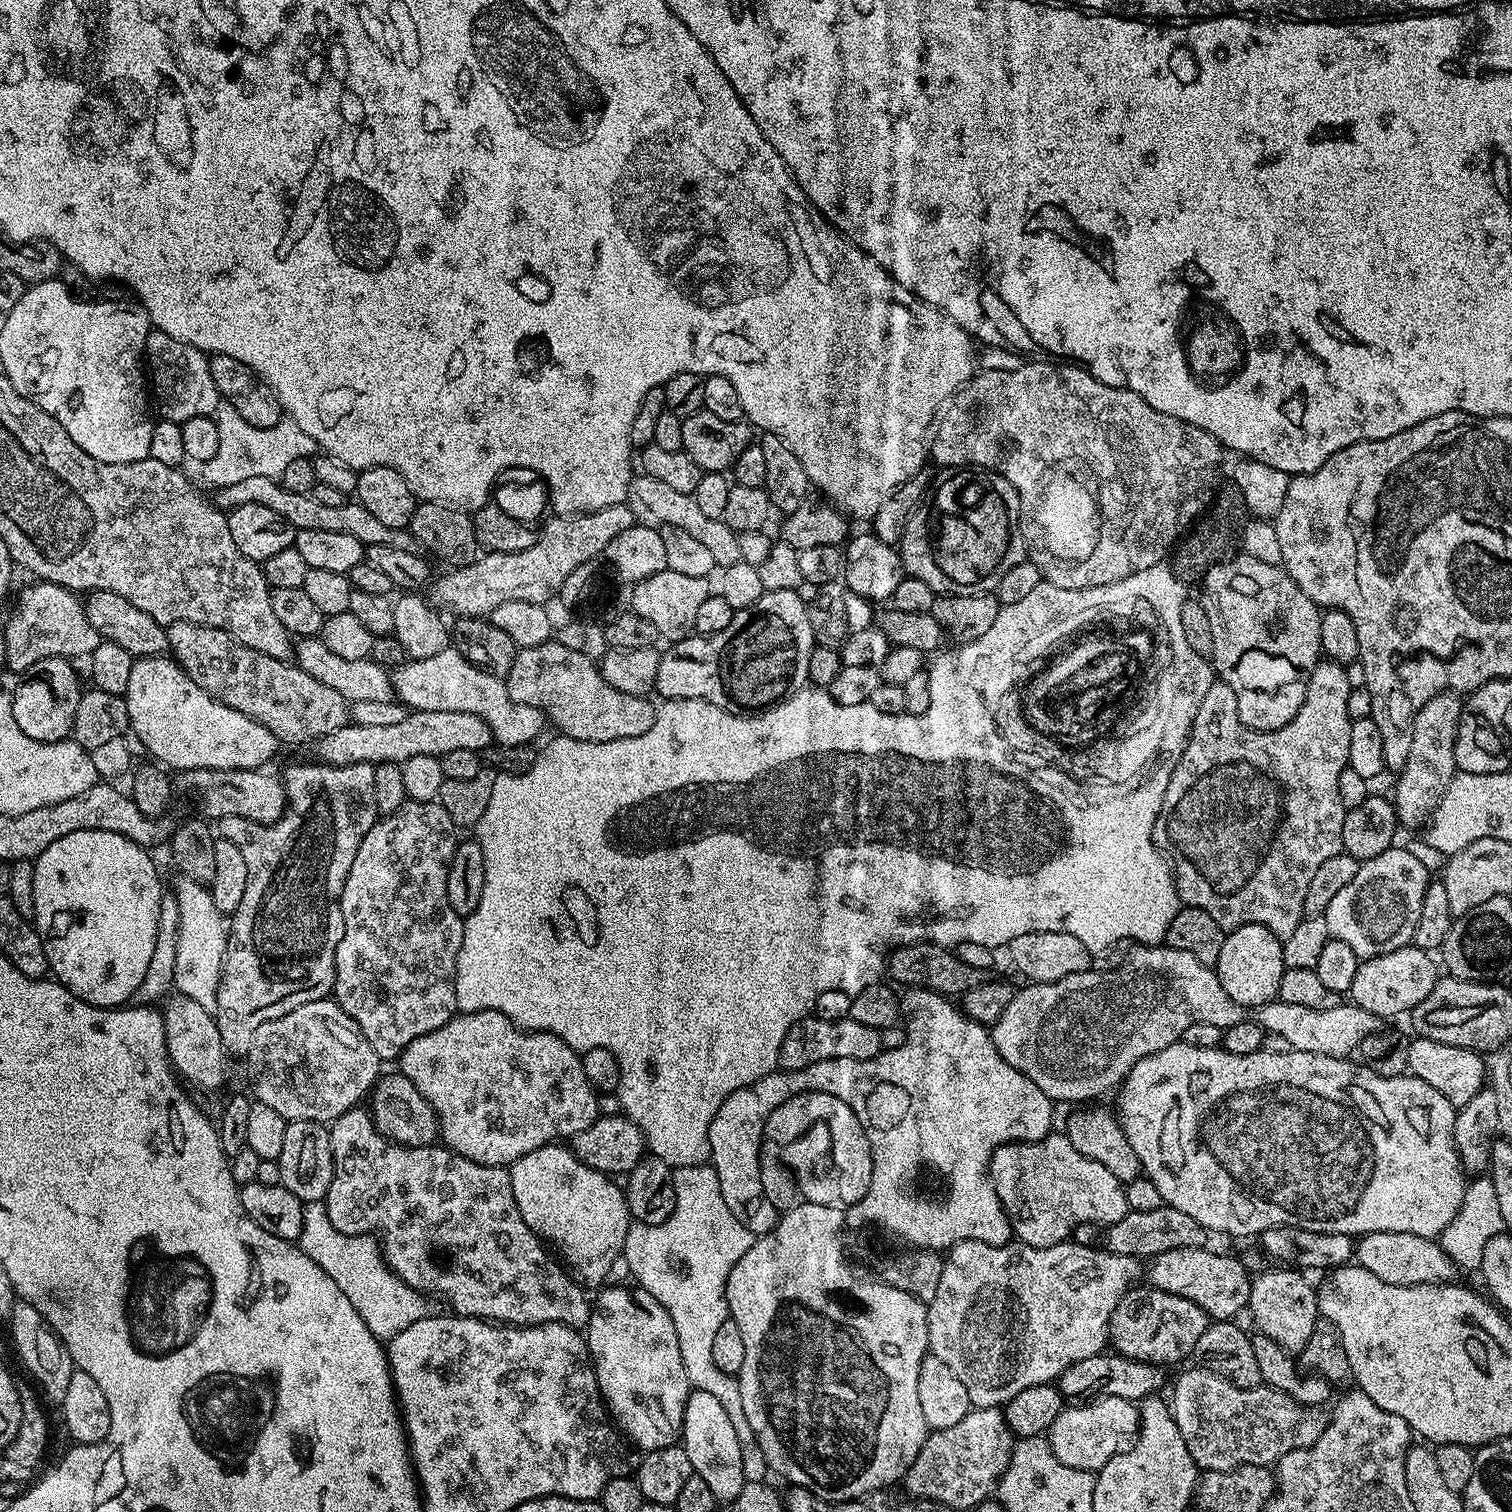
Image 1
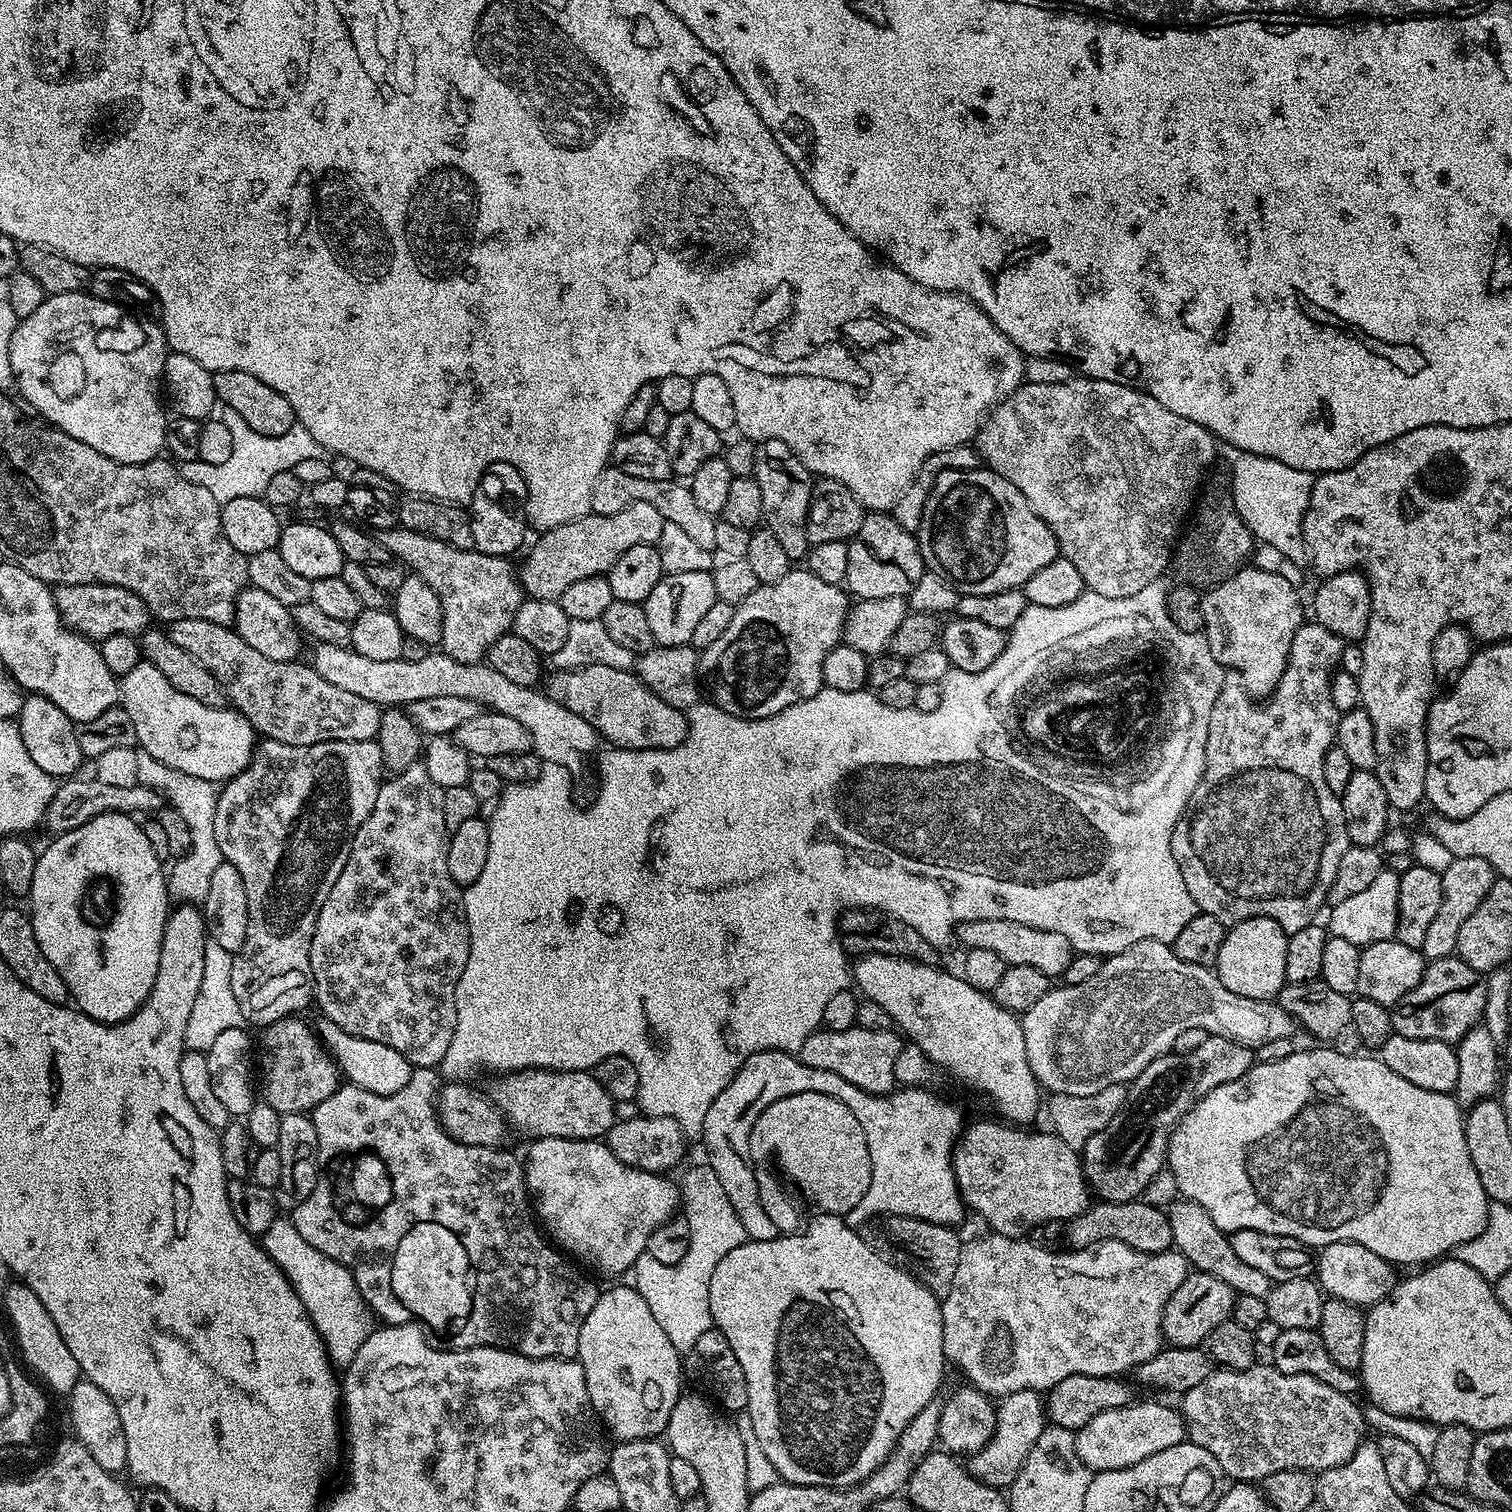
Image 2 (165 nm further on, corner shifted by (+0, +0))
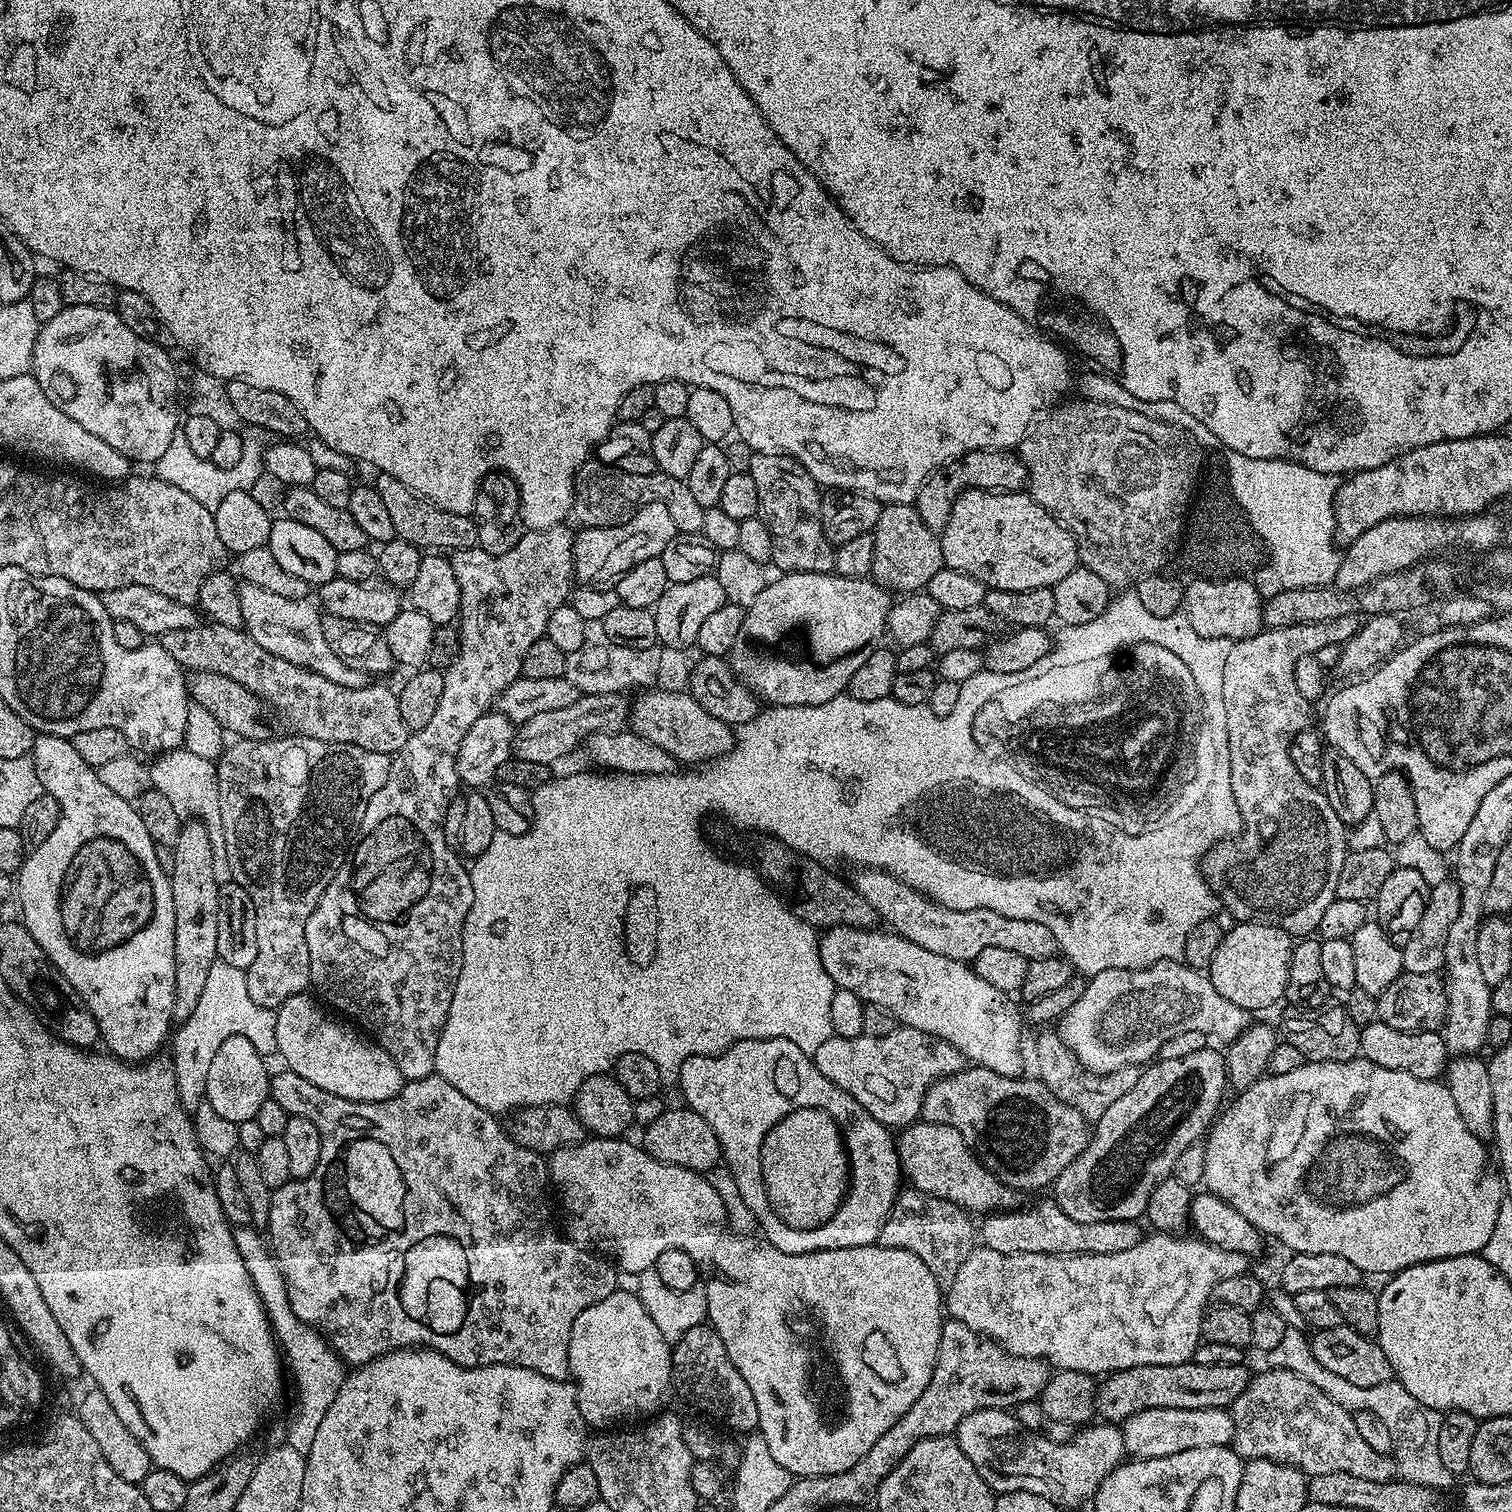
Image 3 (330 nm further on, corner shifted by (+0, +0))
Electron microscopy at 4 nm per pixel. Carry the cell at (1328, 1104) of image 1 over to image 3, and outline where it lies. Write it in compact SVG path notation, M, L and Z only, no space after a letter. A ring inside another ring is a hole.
M1363 1058L1346 1062L1309 1060L1298 1066L1298 1070L1290 1070L1287 1074L1265 1074L1237 1096L1240 1097L1221 1113L1207 1133L1203 1145L1205 1172L1202 1184L1219 1200L1234 1206L1234 1210L1238 1210L1238 1214L1242 1214L1242 1218L1246 1218L1246 1222L1250 1222L1250 1226L1254 1226L1265 1237L1273 1236L1278 1243L1285 1244L1289 1253L1338 1254L1346 1258L1346 1262L1354 1262L1361 1273L1395 1274L1415 1264L1455 1256L1475 1256L1483 1253L1486 1242L1490 1242L1494 1222L1498 1219L1498 1206L1502 1206L1506 1199L1504 1185L1499 1171L1493 1165L1492 1168L1488 1165L1490 1152L1484 1149L1487 1148L1485 1141L1466 1130L1466 1122L1462 1122L1462 1114L1458 1114L1458 1106L1454 1106L1454 1098L1450 1098L1447 1084L1440 1080L1414 1078L1414 1074L1406 1074L1402 1070L1386 1070L1386 1066L1374 1066L1374 1062Z

